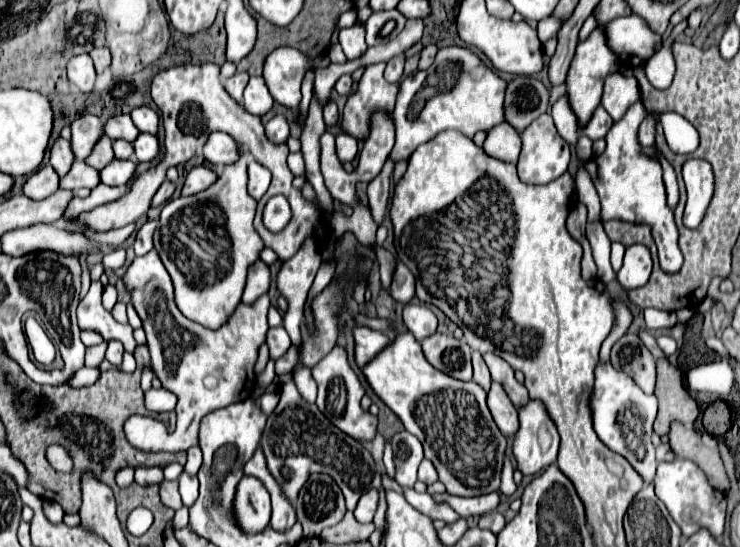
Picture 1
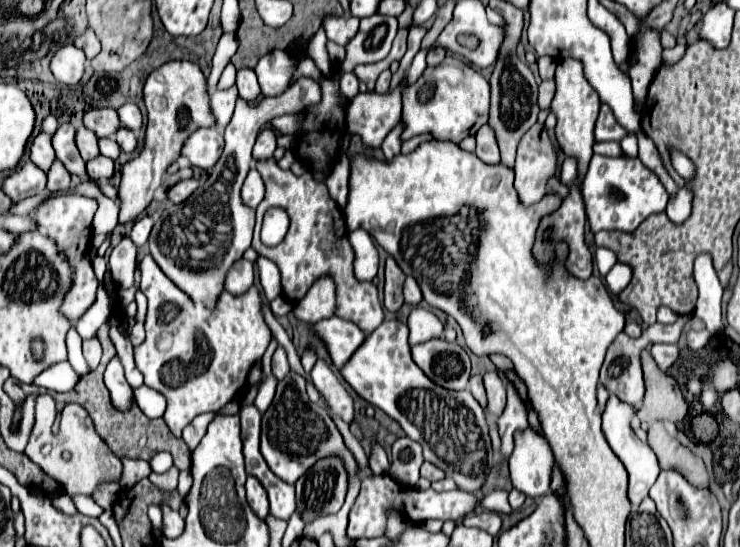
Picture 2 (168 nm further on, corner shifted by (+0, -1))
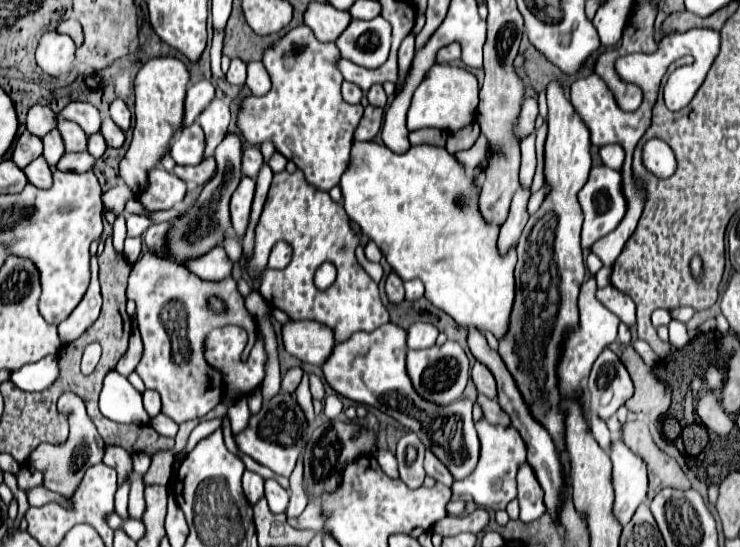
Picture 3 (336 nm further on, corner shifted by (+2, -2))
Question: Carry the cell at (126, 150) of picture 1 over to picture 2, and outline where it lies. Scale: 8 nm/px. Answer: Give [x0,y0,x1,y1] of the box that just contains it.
[99,137,121,159]

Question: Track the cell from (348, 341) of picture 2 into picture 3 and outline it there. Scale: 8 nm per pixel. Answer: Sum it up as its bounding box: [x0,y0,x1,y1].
[283,320,337,366]

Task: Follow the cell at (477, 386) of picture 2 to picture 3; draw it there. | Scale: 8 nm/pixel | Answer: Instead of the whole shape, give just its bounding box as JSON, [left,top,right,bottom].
[477,396,509,426]

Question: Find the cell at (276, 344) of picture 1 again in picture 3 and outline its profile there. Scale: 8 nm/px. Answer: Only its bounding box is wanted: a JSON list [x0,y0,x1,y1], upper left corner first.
[281,366,303,392]

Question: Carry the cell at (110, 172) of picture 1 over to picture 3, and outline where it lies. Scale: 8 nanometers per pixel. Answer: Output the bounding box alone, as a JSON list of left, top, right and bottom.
[57,152,95,172]

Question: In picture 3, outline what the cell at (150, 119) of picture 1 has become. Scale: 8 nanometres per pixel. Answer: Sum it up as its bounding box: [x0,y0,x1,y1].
[111,100,131,132]

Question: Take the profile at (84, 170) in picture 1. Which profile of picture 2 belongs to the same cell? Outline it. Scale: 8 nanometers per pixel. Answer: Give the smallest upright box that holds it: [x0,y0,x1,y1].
[47,161,71,191]

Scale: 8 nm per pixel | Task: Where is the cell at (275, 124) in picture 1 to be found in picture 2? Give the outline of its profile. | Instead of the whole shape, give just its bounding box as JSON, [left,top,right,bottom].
[253,129,277,161]

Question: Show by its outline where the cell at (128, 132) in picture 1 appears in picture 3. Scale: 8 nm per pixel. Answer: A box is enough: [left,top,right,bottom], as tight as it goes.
[61,102,101,134]

